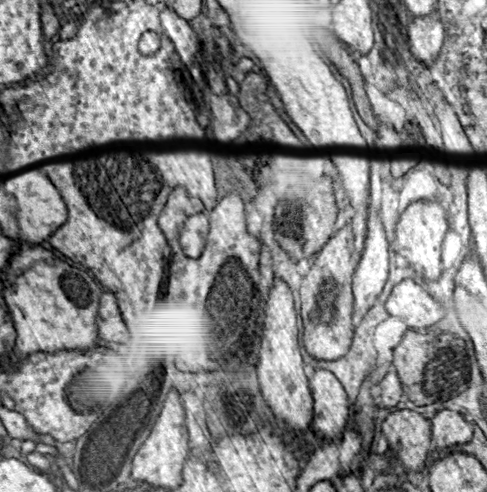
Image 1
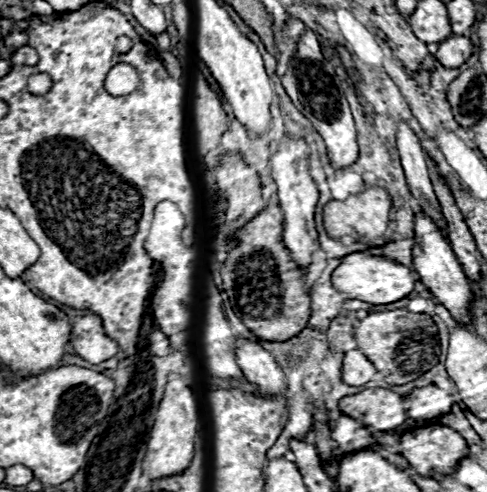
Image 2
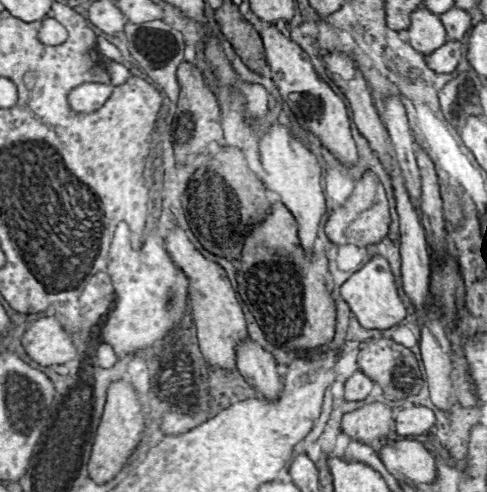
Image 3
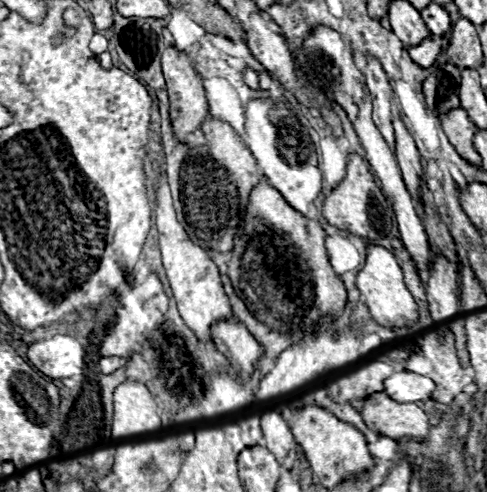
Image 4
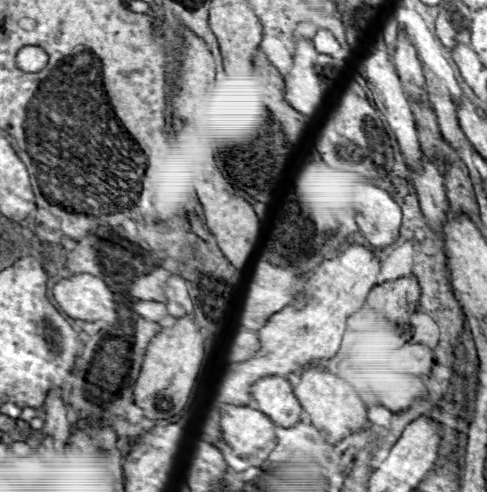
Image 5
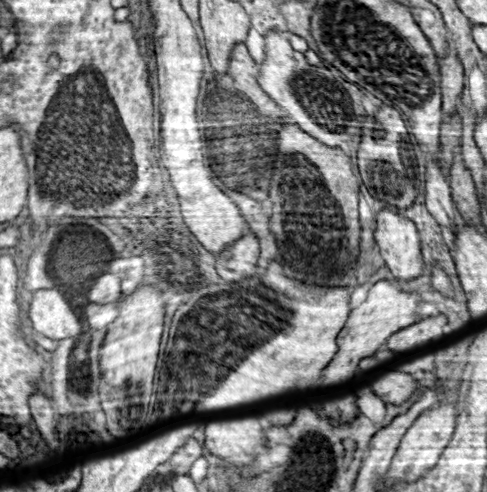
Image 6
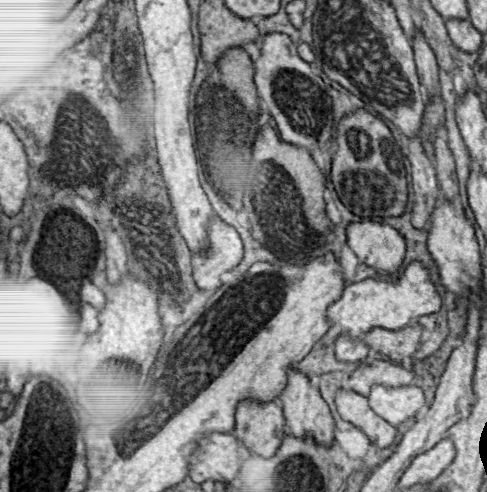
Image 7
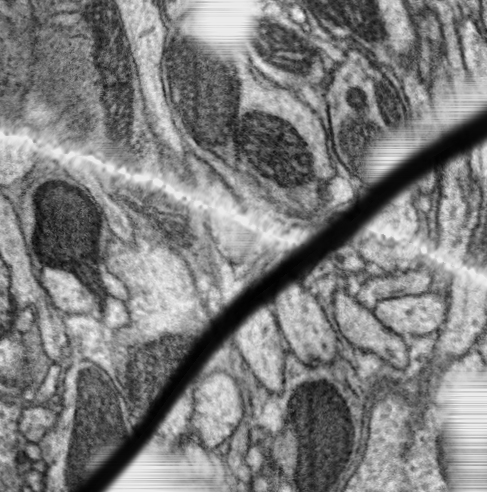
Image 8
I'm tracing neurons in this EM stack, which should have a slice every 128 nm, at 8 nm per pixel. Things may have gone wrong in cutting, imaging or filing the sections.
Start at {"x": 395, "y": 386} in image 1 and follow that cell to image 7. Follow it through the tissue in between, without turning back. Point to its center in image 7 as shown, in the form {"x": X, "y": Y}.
{"x": 347, "y": 352}

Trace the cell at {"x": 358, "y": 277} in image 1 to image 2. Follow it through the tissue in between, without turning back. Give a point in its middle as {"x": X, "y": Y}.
{"x": 290, "y": 167}

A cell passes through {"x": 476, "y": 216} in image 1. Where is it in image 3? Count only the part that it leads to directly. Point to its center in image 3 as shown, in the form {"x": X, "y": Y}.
{"x": 396, "y": 119}

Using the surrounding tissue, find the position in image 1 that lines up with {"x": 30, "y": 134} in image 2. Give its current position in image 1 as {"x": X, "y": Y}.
{"x": 65, "y": 121}

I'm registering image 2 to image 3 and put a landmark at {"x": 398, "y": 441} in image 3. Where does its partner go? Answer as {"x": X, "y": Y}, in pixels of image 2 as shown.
{"x": 409, "y": 414}

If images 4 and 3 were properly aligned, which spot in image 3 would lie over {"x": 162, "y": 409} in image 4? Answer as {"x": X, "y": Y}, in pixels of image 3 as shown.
{"x": 148, "y": 390}

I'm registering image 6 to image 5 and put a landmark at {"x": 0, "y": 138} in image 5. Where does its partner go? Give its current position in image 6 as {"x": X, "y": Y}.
{"x": 5, "y": 140}

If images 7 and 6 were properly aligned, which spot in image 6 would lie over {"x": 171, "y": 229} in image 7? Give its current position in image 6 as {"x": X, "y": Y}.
{"x": 173, "y": 216}

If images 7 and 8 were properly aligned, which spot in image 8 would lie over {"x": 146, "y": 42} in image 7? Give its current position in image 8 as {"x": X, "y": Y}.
{"x": 130, "y": 30}

